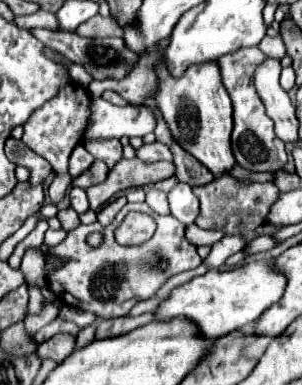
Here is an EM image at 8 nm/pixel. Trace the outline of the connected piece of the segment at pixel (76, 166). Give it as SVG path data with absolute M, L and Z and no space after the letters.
M79 144L75 150L73 150L73 154L71 154L71 158L69 158L69 174L71 174L71 178L77 178L81 172L85 172L91 164L93 164L93 156Z

